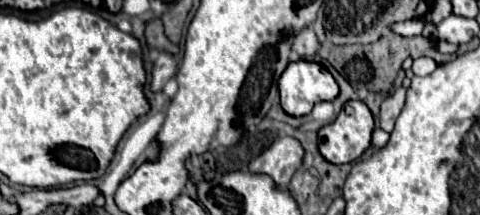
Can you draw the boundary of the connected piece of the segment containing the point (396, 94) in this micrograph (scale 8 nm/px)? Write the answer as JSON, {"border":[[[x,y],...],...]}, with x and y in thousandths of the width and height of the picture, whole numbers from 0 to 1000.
{"border":[[[844,405],[819,414],[802,451],[802,470],[794,479],[794,526],[790,526],[790,581],[794,581],[794,600],[802,600],[802,609],[815,619],[815,600],[823,581],[823,553],[835,526],[840,488],[844,488]]]}

